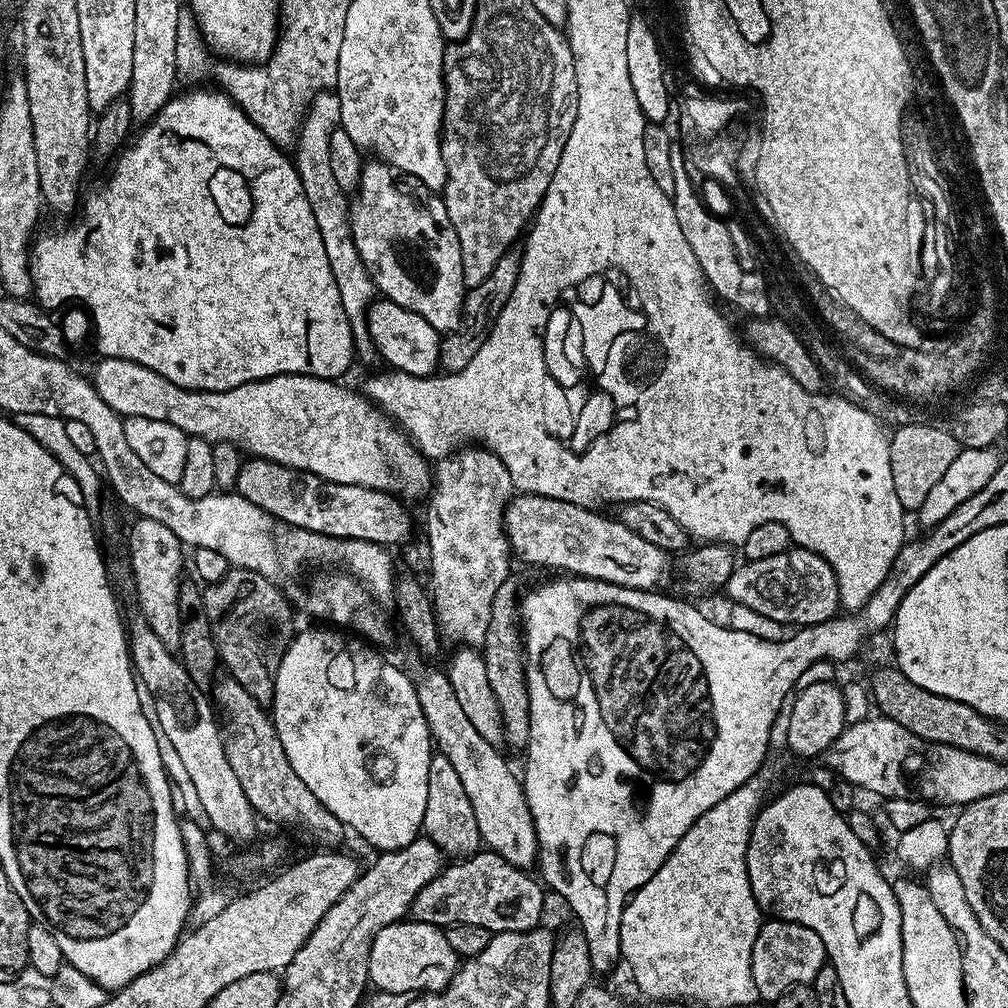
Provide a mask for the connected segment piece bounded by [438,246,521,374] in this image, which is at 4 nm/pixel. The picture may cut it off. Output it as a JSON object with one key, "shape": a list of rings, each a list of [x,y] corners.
{"shape":[[[513,246],[508,249],[502,258],[498,258],[498,266],[490,270],[490,275],[478,286],[468,288],[464,294],[464,314],[460,317],[459,329],[451,334],[445,335],[440,341],[440,354],[438,364],[445,373],[460,372],[478,354],[478,350],[484,342],[485,336],[491,331],[494,322],[499,319],[502,310],[510,300],[510,294],[518,286],[518,274],[520,273],[521,249]]]}

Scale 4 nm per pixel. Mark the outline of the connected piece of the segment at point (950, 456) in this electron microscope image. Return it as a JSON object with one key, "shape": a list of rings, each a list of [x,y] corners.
{"shape":[[[932,422],[923,424],[902,425],[891,433],[888,441],[890,450],[890,474],[894,474],[894,494],[898,494],[898,502],[902,502],[905,513],[915,513],[926,502],[926,494],[930,494],[933,486],[941,480],[942,474],[946,474],[946,469],[958,458],[962,451],[962,445],[947,427],[935,428]]]}

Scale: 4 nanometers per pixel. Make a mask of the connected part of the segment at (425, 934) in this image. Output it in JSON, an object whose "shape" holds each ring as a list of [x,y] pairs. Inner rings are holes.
{"shape":[[[405,918],[378,930],[372,937],[368,954],[368,978],[371,987],[381,992],[443,992],[461,963],[461,957],[450,950],[450,942],[446,942],[446,934],[439,924]]]}

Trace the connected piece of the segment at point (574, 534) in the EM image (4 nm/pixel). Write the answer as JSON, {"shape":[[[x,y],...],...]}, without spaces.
{"shape":[[[529,492],[513,495],[504,509],[504,535],[508,538],[511,555],[515,559],[517,556],[524,564],[537,564],[540,568],[561,568],[561,573],[585,576],[587,580],[601,580],[627,588],[655,589],[659,585],[656,583],[663,578],[668,568],[669,553],[628,530],[619,519],[592,511],[596,510],[549,496],[535,496]]]}

